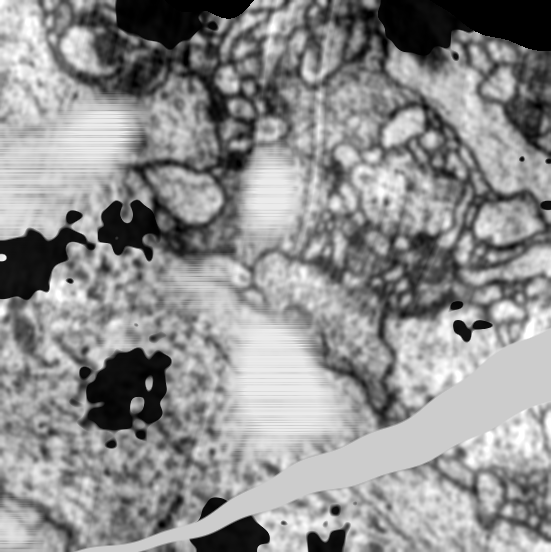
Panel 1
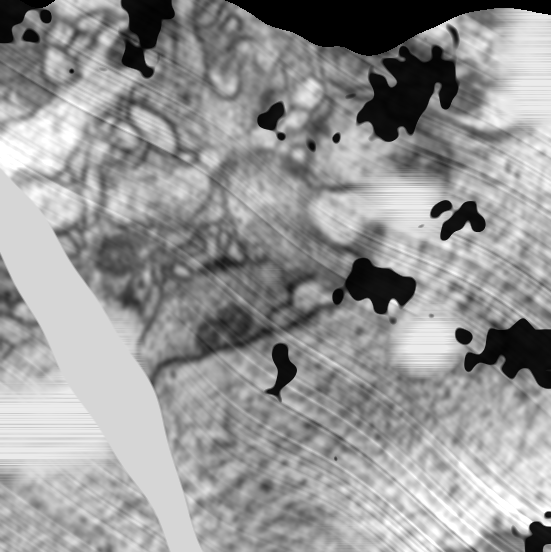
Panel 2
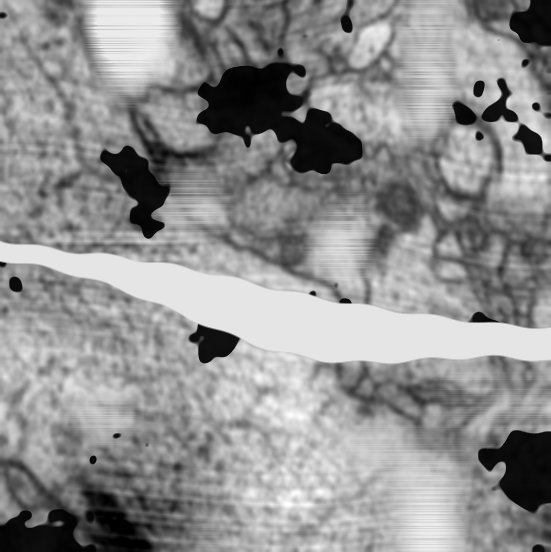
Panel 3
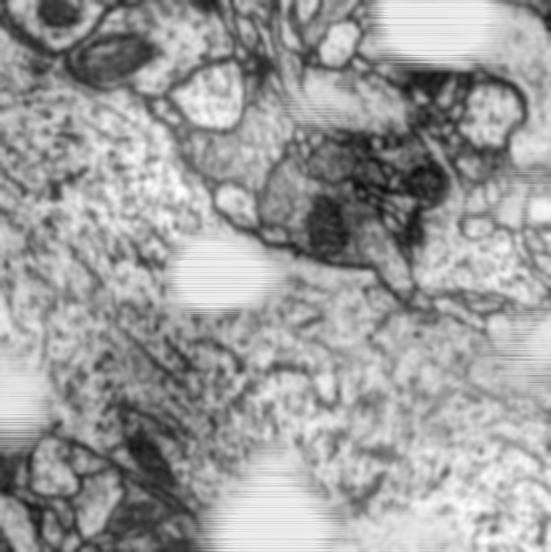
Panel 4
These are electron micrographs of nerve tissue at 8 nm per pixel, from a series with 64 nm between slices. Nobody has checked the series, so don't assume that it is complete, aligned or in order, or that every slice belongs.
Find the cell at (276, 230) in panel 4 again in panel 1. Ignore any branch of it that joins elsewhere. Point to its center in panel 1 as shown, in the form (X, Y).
(253, 297)

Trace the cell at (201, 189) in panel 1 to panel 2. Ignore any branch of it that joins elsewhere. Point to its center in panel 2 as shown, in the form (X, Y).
(336, 217)

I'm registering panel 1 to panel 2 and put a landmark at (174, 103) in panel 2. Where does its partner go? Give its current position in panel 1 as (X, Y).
(376, 99)

